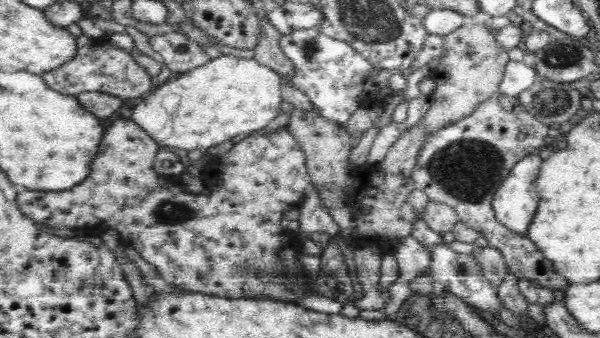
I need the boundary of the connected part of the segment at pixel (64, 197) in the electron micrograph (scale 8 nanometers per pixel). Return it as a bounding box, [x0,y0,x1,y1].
[17,118,311,302]

